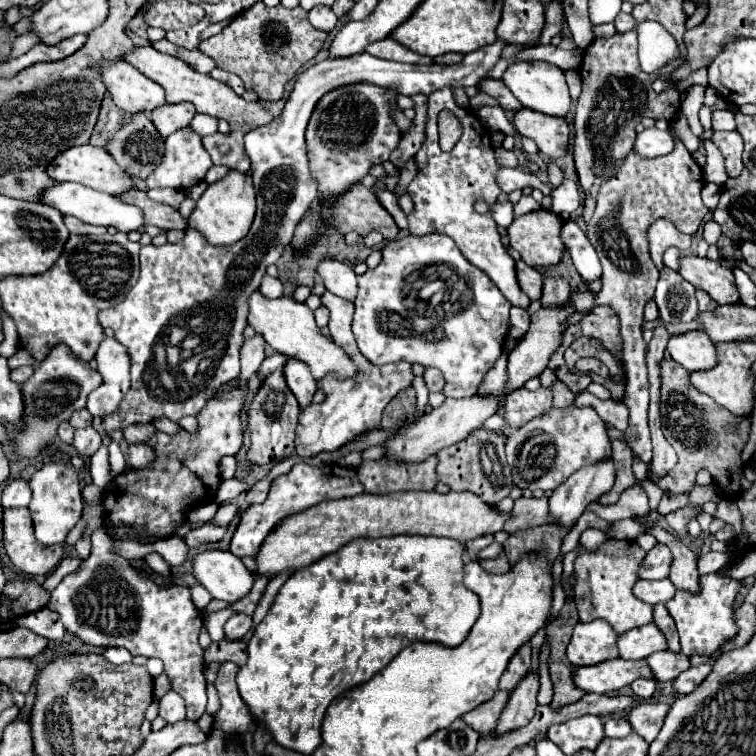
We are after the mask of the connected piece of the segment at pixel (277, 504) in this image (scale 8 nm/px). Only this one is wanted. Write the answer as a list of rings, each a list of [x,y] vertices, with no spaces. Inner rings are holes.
[[[299,462],[293,466],[293,470],[285,476],[279,476],[273,480],[269,496],[263,504],[255,504],[249,506],[243,514],[241,514],[241,522],[233,534],[231,540],[231,552],[239,558],[245,556],[255,556],[263,544],[263,540],[269,536],[271,530],[275,530],[279,526],[281,520],[285,520],[287,516],[299,514],[323,500],[339,500],[345,496],[357,496],[363,494],[363,484],[357,478],[357,472],[339,464],[325,464],[325,466],[311,466],[305,462]]]

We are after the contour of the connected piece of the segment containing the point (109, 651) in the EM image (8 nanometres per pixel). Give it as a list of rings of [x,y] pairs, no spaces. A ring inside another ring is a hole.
[[[105,648],[105,650],[103,650],[103,656],[105,656],[109,662],[115,662],[115,664],[131,662],[131,658],[133,658],[125,648]]]

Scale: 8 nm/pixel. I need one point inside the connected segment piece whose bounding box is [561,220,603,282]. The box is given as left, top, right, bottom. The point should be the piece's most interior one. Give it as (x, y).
(585, 260)

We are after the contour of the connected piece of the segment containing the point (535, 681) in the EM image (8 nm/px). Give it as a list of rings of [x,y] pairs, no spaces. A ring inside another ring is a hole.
[[[529,672],[529,676],[521,680],[519,688],[513,690],[513,694],[509,696],[509,702],[503,708],[501,718],[493,730],[495,736],[509,734],[531,722],[533,712],[537,708],[537,690],[539,690],[539,676],[535,672]]]

